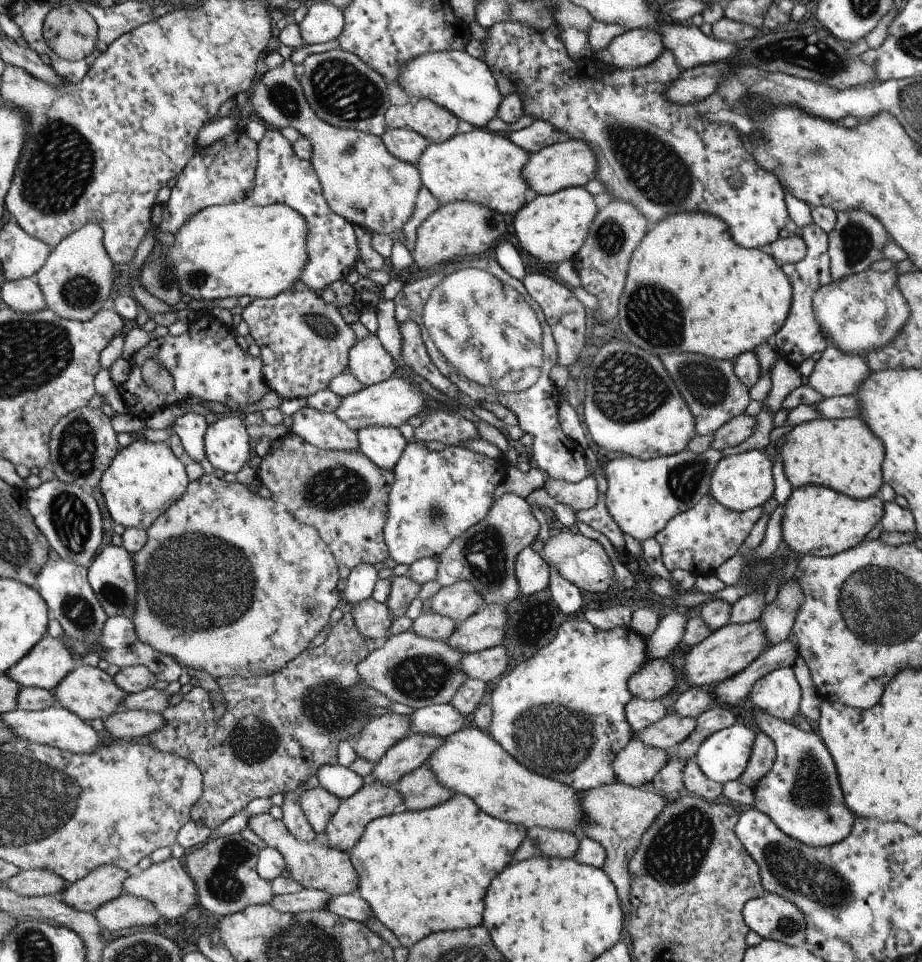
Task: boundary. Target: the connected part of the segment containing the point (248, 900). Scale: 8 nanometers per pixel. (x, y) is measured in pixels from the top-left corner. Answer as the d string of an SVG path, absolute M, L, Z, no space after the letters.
M238 832L228 836L215 833L208 842L205 842L202 848L196 847L196 850L185 855L183 862L188 874L190 874L190 878L196 884L198 907L207 914L228 916L229 914L236 914L236 912L240 912L240 910L244 910L249 906L269 905L276 894L274 894L270 881L262 878L261 874L257 872L260 854L261 850L258 849L258 846L244 839Z

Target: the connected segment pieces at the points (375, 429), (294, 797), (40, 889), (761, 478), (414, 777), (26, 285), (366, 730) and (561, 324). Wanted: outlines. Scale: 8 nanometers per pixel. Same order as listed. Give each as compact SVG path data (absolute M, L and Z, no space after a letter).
M366 426L357 435L360 450L384 470L393 470L408 443L399 427Z
M286 792L284 795L284 803L281 808L283 810L284 824L289 829L290 834L296 838L296 840L302 840L302 842L310 842L319 838L317 832L312 831L312 826L302 810L301 804L298 804L299 792Z
M28 869L18 872L4 884L12 892L28 897L62 893L68 885L64 878L60 878L54 872L40 869Z
M749 450L740 454L726 456L716 464L710 478L710 492L716 502L724 508L744 512L762 507L774 494L773 462L765 450Z
M425 763L403 776L394 787L402 794L406 810L410 811L438 806L456 794L444 788L440 780L436 780L432 768Z
M33 277L7 280L1 288L1 297L8 307L19 313L36 312L47 307L44 292Z
M384 714L372 717L360 730L356 739L355 752L360 758L370 762L380 762L384 754L397 742L410 735L408 714Z
M542 273L526 274L522 278L522 284L524 284L530 296L538 303L538 306L542 308L544 316L550 325L558 352L557 363L560 366L564 366L564 368L572 368L578 362L582 348L586 346L586 338L588 338L586 333L586 330L588 330L586 314L589 311L588 308L581 301L578 301L576 295L566 288L564 282L557 282Z

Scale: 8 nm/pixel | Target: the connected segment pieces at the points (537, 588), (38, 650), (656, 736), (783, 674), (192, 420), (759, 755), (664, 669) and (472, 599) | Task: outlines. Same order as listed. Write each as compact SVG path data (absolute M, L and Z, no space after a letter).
M528 546L516 556L515 575L521 594L532 596L549 588L549 566L535 546Z
M46 636L5 674L22 687L51 691L74 670L77 663L64 641Z
M670 712L656 724L644 728L642 732L634 733L633 738L644 742L646 746L654 746L670 752L694 732L696 725L696 718L678 716Z
M782 667L762 676L760 680L750 690L749 699L758 710L774 716L783 721L793 722L795 721L796 714L800 710L802 705L802 685L801 680L795 676L795 672L792 667Z
M192 412L182 414L174 421L173 430L180 437L182 446L192 461L200 462L205 458L205 434L208 425L204 415Z
M762 731L756 733L746 772L742 772L739 781L753 789L755 783L768 774L768 770L774 764L776 755L776 746L774 746L772 738Z
M650 659L634 676L630 676L628 688L633 697L655 701L667 696L676 684L672 664L664 659Z
M459 580L454 584L441 587L432 597L430 611L461 623L474 616L480 610L482 602L484 598L470 582Z

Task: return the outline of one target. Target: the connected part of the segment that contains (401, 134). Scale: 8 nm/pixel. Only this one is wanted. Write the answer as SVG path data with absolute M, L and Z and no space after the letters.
M409 127L387 128L381 138L392 156L415 167L418 166L422 152L430 146L429 140Z

